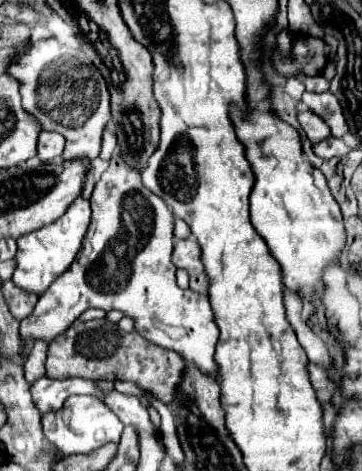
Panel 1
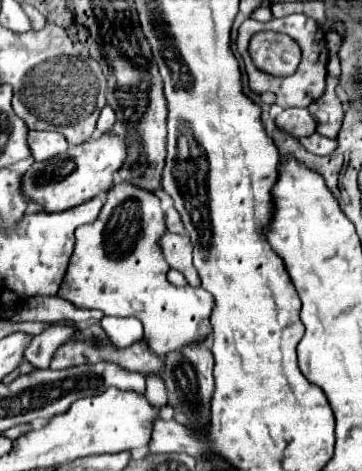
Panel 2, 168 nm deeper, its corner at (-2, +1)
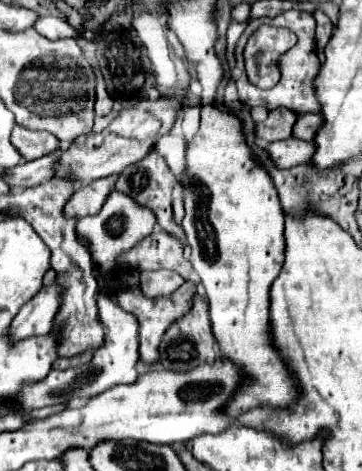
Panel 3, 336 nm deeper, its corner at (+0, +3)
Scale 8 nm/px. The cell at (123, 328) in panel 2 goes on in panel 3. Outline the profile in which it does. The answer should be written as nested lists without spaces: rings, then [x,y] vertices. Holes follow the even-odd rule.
[[[104,291],[98,295],[98,311],[100,311],[100,321],[106,327],[106,341],[104,347],[96,351],[90,363],[78,367],[78,369],[66,369],[66,371],[56,371],[52,369],[50,375],[34,385],[28,385],[22,389],[20,403],[22,407],[30,409],[40,409],[46,405],[56,405],[56,403],[68,403],[74,397],[94,397],[108,387],[120,385],[120,383],[132,383],[138,379],[136,375],[136,361],[138,361],[138,321],[132,313],[120,309]]]

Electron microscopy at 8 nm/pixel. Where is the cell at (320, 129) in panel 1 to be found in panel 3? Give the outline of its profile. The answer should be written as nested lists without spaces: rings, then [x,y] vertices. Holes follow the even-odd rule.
[[[274,109],[268,113],[266,121],[256,123],[254,133],[260,141],[280,141],[280,139],[288,139],[292,137],[292,127],[296,123],[296,115],[288,109]]]

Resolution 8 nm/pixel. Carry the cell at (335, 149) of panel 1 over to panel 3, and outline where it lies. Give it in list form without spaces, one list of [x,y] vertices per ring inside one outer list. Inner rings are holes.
[[[290,137],[290,139],[284,139],[284,141],[268,143],[266,151],[268,151],[268,155],[270,155],[270,159],[276,167],[288,169],[288,167],[294,167],[294,165],[308,163],[308,159],[312,157],[312,151],[314,151],[314,143]]]

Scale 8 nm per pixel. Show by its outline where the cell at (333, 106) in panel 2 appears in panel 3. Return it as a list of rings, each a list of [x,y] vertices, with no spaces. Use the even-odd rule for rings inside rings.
[[[300,115],[292,129],[292,137],[312,141],[312,135],[316,135],[318,127],[320,127],[320,115]]]

